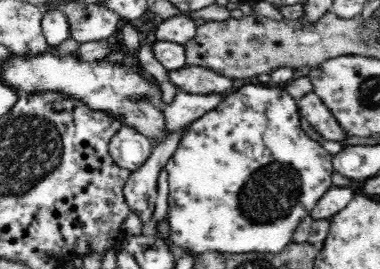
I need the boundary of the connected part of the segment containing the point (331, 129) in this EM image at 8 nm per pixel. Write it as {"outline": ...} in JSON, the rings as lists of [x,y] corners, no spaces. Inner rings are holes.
{"outline":[[[308,93],[297,100],[298,109],[309,125],[324,140],[340,142],[344,146],[344,140],[349,137],[345,130],[337,124],[335,115],[331,114],[329,108],[317,97],[316,93]]]}

